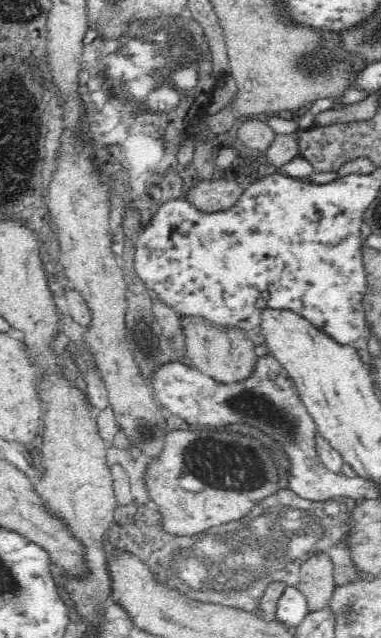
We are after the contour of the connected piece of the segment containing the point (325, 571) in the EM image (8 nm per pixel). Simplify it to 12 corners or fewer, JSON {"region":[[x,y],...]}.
{"region":[[325,550],[299,563],[297,583],[308,612],[334,592],[334,566]]}

